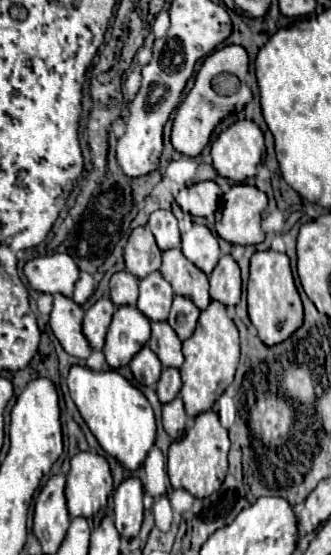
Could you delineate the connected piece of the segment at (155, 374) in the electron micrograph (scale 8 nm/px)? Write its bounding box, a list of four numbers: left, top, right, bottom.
[130,345,162,387]

